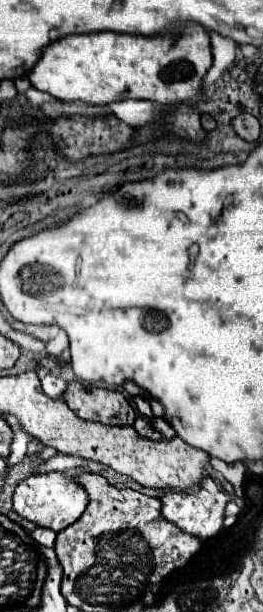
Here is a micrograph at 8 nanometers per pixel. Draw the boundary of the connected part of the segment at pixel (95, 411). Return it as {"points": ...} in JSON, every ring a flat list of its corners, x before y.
{"points":[[71,382,63,394,63,400,83,420,95,420,113,426,131,426,135,422,135,410,125,396,115,390]]}

